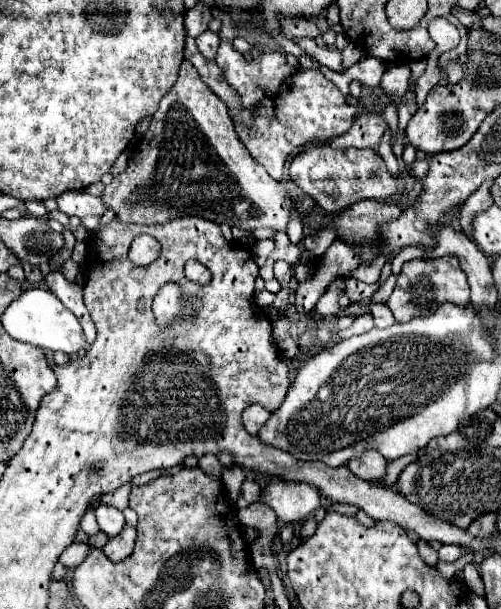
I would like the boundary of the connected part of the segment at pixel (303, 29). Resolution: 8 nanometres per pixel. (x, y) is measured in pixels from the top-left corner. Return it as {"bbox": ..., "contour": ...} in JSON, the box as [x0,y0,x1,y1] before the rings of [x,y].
{"bbox":[282,17,322,41],"contour":[[[304,17],[302,19],[282,19],[282,31],[286,33],[290,41],[298,41],[304,37],[316,39],[318,35],[322,35],[318,27],[310,19],[304,19]]]}

